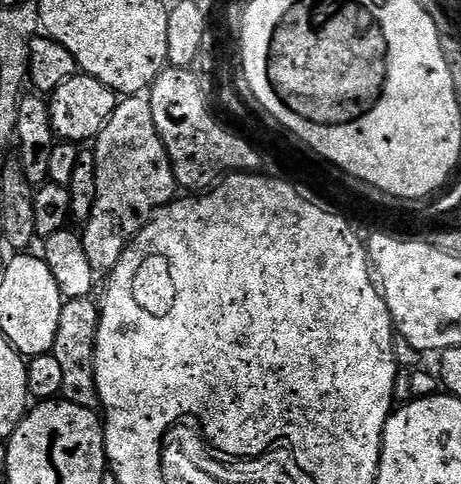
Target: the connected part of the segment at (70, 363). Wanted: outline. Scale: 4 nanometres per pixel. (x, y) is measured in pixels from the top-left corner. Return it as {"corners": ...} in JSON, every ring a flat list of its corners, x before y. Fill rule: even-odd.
{"corners":[[93,297,68,298,63,301,60,312,60,328,56,328,56,344,52,353,60,363,60,377,64,379,61,397,80,408,97,411,100,403,96,388,96,336,100,328,102,312]]}

